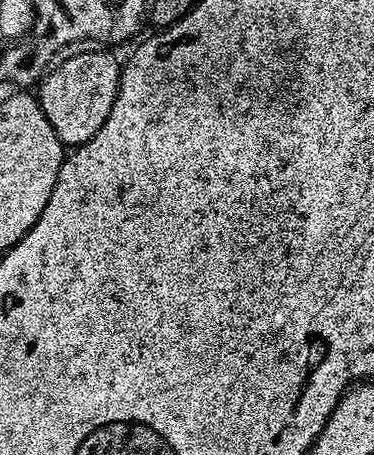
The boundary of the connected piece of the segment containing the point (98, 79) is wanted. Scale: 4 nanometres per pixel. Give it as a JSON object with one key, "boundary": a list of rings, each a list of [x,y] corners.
{"boundary":[[[90,49],[94,50],[74,54],[47,69],[36,86],[36,97],[44,116],[48,116],[48,124],[52,124],[56,136],[66,148],[83,146],[92,140],[92,136],[96,136],[96,132],[100,132],[100,128],[104,128],[118,95],[118,78],[122,75],[120,62],[106,51],[109,49]]]}

